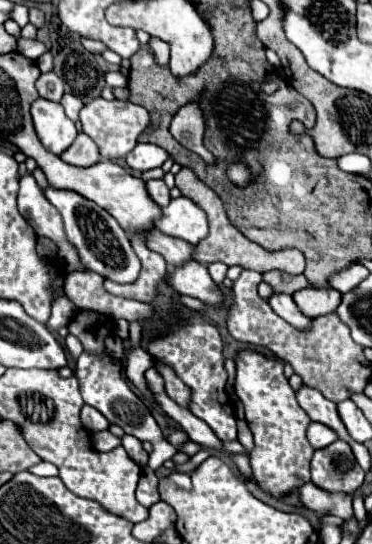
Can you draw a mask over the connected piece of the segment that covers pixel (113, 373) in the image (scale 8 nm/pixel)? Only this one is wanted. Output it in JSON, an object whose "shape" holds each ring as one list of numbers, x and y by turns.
{"shape":[[82,352,78,358,78,366,76,366,76,378,80,382,80,392,82,398,88,406,94,406,98,412,102,412,102,416,110,422,110,424,118,424,126,434,138,438,138,440,146,440,152,444,152,452,150,458,146,462,146,468,150,470,158,470,166,460,170,460,176,454,176,448,172,448,170,442,164,440,160,426,156,424,154,416,150,414,150,410,146,408,146,404,134,394,134,390,126,384,126,380,120,374,122,366,118,360,108,358,108,356,88,356,88,352]]}

